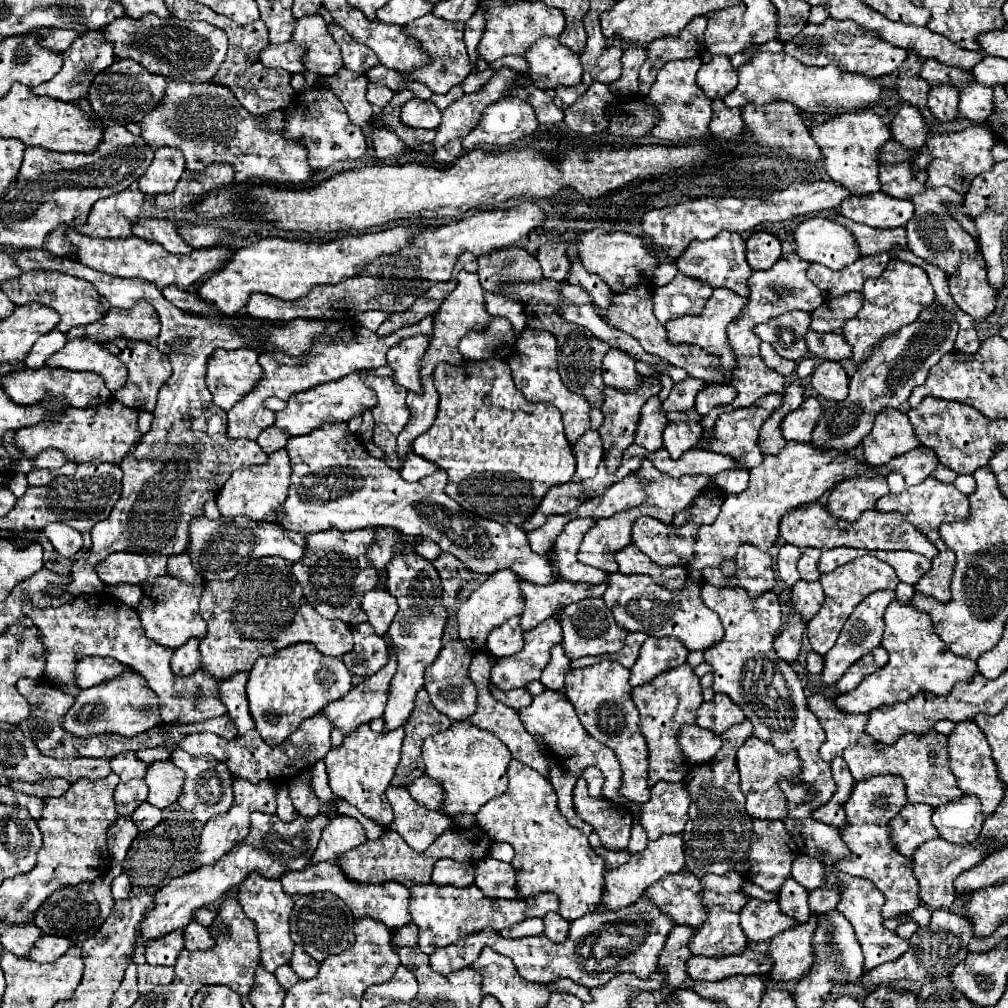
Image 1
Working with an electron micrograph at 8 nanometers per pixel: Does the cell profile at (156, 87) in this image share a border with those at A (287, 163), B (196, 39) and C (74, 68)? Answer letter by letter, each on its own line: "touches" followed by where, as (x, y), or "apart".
A: touches (157, 104)
B: touches (143, 67)
C: touches (96, 75)

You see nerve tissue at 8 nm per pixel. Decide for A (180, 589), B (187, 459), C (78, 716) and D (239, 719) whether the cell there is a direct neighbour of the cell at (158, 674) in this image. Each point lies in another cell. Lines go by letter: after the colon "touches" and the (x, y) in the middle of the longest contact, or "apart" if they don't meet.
A: touches (146, 635)
B: touches (90, 592)
C: touches (152, 690)
D: touches (219, 699)

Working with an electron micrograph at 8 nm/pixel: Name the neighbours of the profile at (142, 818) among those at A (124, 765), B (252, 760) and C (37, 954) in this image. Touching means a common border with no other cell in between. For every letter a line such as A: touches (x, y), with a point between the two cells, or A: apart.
A: apart
B: apart
C: apart

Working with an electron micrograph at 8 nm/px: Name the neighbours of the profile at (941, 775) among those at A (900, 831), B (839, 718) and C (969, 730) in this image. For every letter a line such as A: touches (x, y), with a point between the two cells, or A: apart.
A: touches (923, 803)
B: touches (857, 745)
C: touches (951, 768)

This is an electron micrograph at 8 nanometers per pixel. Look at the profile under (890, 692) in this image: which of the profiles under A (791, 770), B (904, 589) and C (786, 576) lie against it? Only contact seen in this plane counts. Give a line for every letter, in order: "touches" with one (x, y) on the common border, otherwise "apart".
A: apart
B: touches (900, 601)
C: apart

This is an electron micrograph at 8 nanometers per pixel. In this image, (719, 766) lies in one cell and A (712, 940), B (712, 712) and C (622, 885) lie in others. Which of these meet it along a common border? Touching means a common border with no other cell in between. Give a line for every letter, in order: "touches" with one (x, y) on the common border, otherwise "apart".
A: touches (716, 874)
B: touches (732, 726)
C: touches (683, 851)

